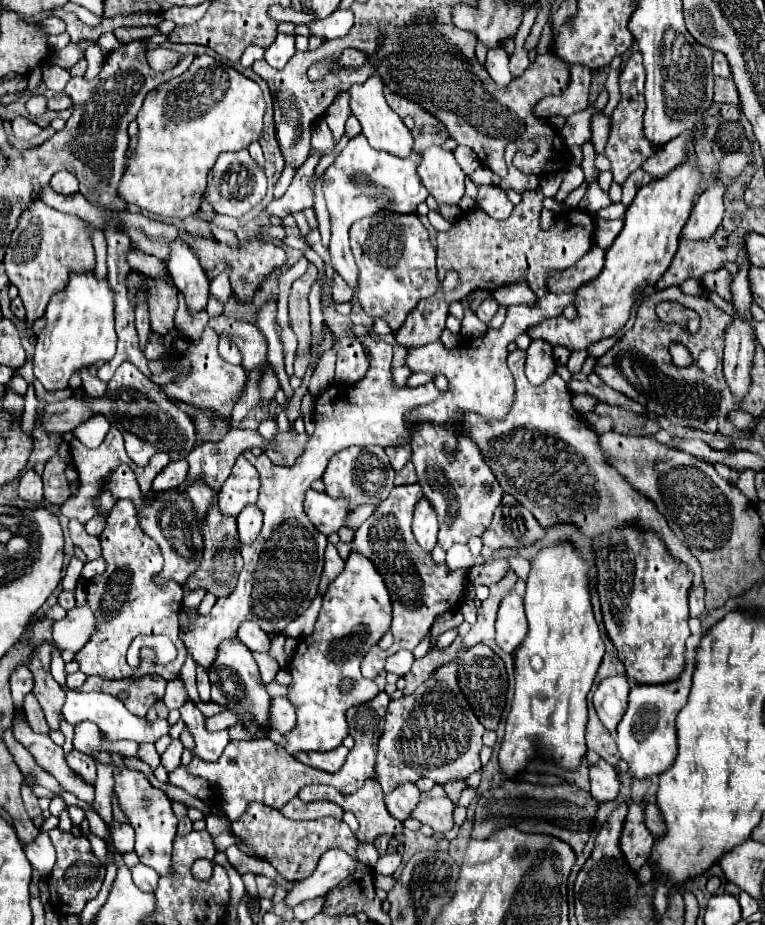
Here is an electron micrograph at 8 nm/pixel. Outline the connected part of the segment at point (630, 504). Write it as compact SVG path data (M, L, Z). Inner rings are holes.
M514 350L508 354L508 368L516 380L516 400L506 420L484 422L478 420L478 414L468 414L464 426L464 432L476 440L484 460L490 464L504 492L522 502L542 528L568 522L574 524L582 536L596 536L634 522L644 530L658 532L670 554L694 572L694 584L688 598L690 616L702 616L706 608L698 560L668 528L666 518L656 510L654 502L634 490L626 478L606 462L598 434L592 432L582 416L572 408L572 392L566 382L554 374L542 386L530 384L524 374L524 360L524 350Z

